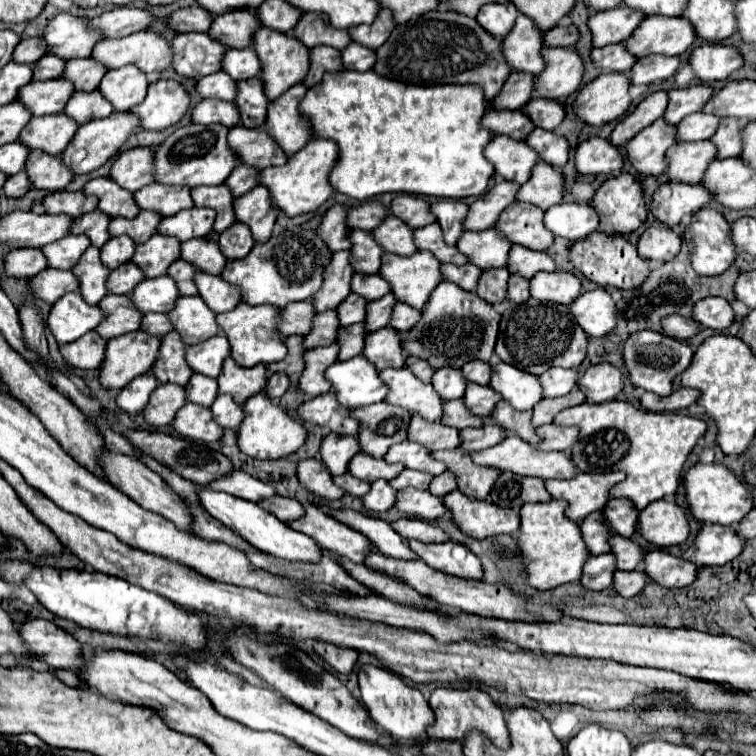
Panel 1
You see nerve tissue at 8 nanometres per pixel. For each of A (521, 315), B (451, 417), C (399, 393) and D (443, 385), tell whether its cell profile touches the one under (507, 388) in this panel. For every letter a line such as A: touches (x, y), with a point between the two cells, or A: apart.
A: touches (519, 368)
B: apart
C: apart
D: apart

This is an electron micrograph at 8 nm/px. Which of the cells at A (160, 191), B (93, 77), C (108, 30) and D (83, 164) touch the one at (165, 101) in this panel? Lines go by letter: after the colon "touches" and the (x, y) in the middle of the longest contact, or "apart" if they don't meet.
A: apart
B: apart
C: apart
D: touches (138, 116)

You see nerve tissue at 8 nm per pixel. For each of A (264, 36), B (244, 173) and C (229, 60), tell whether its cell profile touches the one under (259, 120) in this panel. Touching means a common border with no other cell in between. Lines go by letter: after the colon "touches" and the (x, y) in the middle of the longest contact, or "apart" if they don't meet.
A: touches (264, 89)
B: apart
C: touches (249, 78)

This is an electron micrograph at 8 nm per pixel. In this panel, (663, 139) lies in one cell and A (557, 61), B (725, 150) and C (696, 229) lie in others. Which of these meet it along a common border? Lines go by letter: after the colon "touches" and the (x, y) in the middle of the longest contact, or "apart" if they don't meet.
A: apart
B: apart
C: apart

